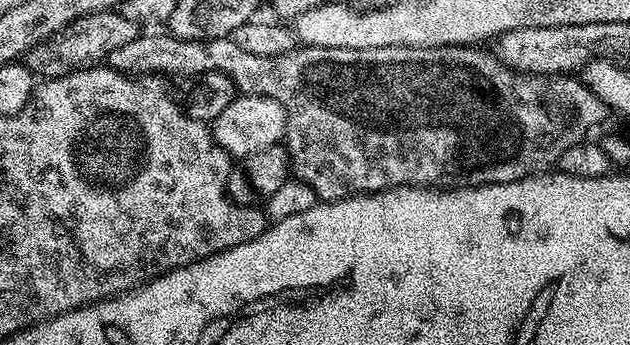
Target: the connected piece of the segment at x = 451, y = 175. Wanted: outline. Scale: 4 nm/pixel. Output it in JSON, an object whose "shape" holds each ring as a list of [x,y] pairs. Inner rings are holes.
{"shape":[[[139,33],[132,41],[128,41],[128,45],[124,45],[121,49],[116,49],[108,56],[109,66],[114,67],[117,72],[122,72],[126,76],[142,76],[142,75],[155,75],[163,77],[171,77],[170,75],[182,75],[181,77],[189,77],[191,75],[199,75],[205,71],[219,71],[224,73],[231,81],[233,81],[235,88],[244,95],[267,95],[276,101],[280,101],[280,105],[284,105],[286,110],[286,137],[284,146],[286,152],[290,154],[290,169],[293,178],[300,183],[306,183],[311,187],[315,196],[319,200],[327,203],[334,203],[337,199],[350,199],[354,195],[371,195],[373,191],[387,191],[393,187],[433,187],[435,185],[461,185],[463,187],[483,187],[489,183],[511,183],[512,181],[520,181],[527,179],[529,175],[541,175],[549,172],[552,165],[557,164],[560,153],[564,153],[564,149],[572,149],[572,145],[583,142],[587,138],[584,134],[584,129],[593,132],[602,123],[602,118],[608,115],[608,108],[605,103],[600,101],[600,97],[596,97],[596,93],[592,93],[592,89],[588,89],[586,84],[578,77],[567,77],[565,74],[556,74],[556,81],[550,81],[550,89],[538,89],[538,81],[524,81],[524,74],[519,73],[514,68],[506,66],[493,50],[480,51],[484,49],[475,49],[470,45],[463,45],[461,47],[377,47],[376,49],[324,49],[323,47],[307,47],[305,45],[299,46],[297,49],[289,51],[288,53],[280,53],[276,57],[256,57],[256,53],[244,53],[244,49],[240,49],[240,45],[234,43],[233,38],[216,39],[216,40],[180,40],[174,35],[169,33]]]}

